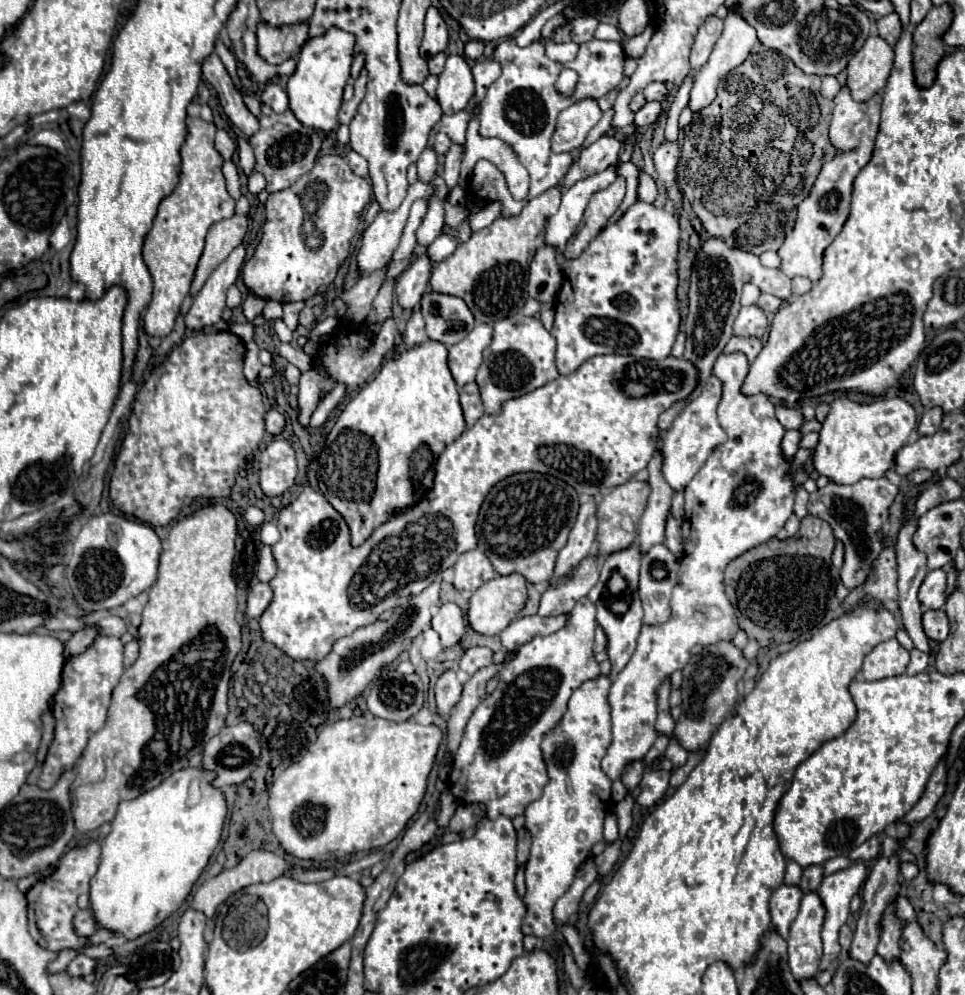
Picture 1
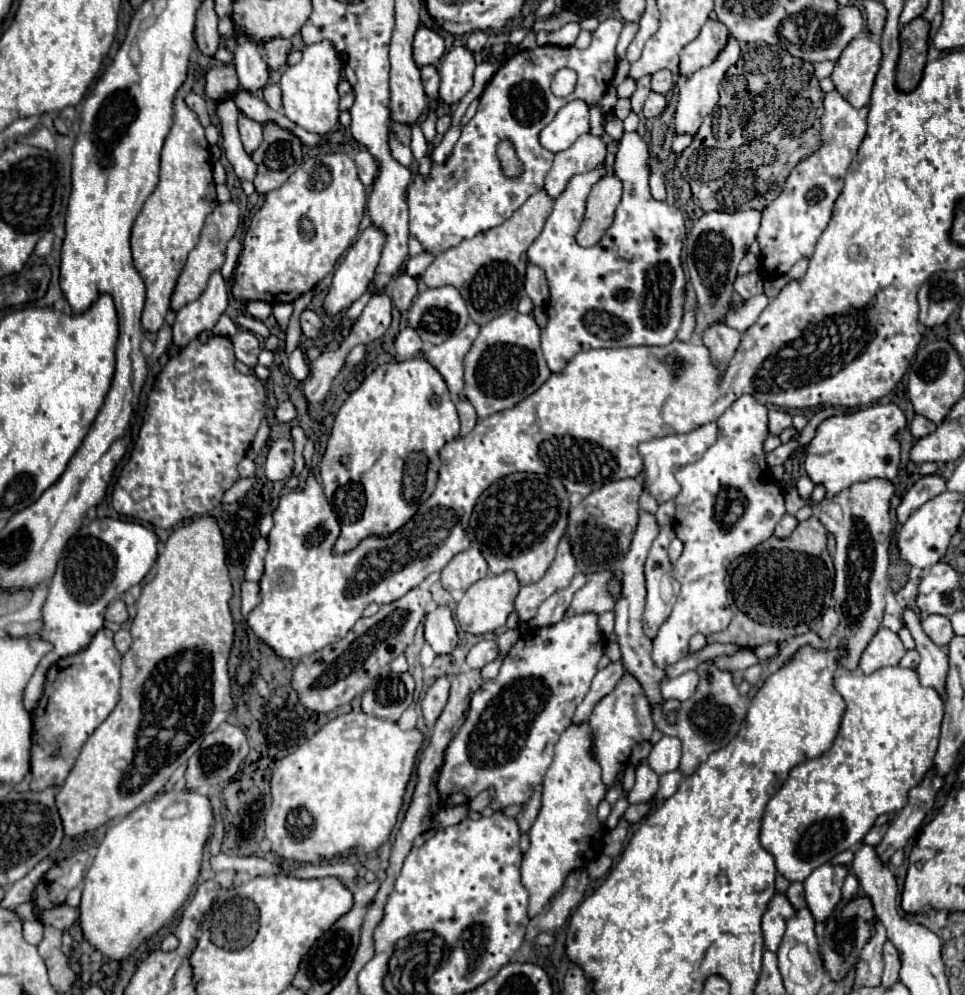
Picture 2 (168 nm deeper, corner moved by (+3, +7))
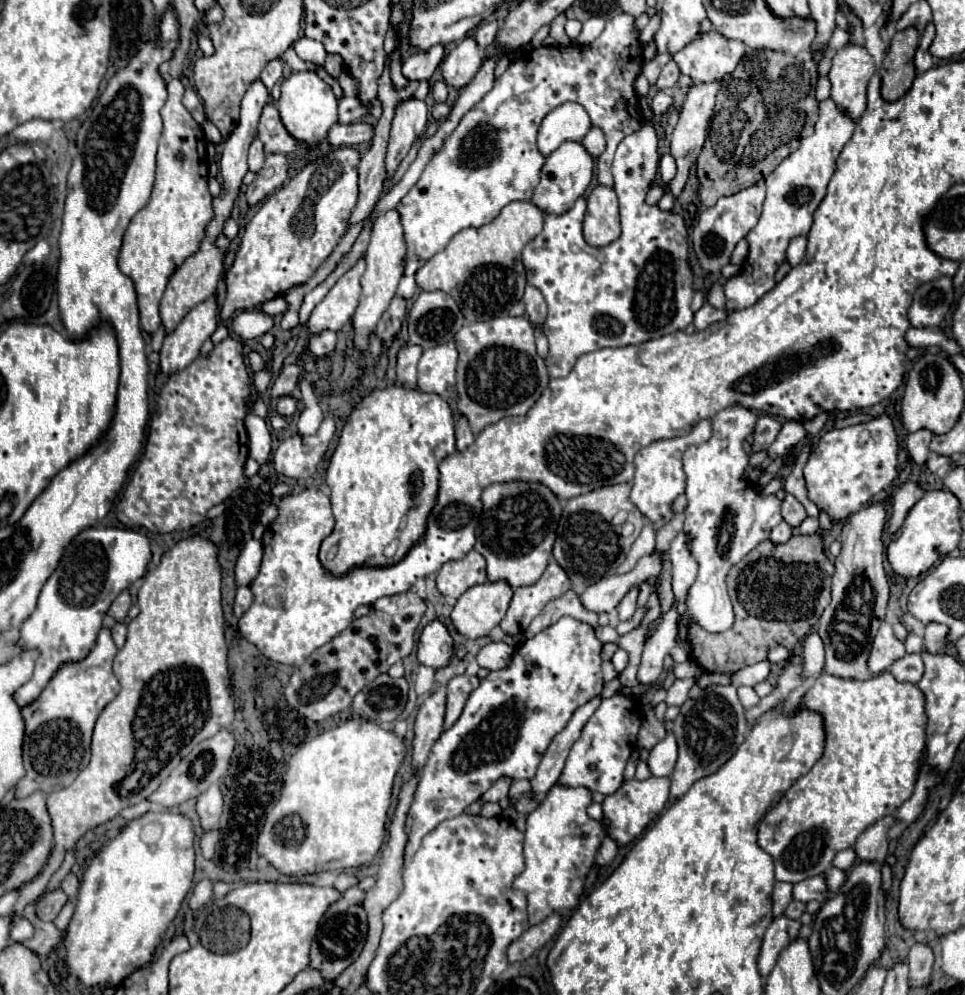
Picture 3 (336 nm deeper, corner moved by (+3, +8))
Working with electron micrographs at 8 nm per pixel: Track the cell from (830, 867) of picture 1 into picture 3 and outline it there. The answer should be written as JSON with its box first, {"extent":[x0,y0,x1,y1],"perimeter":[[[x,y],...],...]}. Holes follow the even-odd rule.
{"extent":[833,848,857,870],"perimeter":[[[853,848],[841,850],[841,852],[835,856],[835,860],[833,860],[833,866],[841,868],[841,870],[849,870],[849,868],[853,866],[855,858],[857,858],[857,856],[855,856],[855,850],[853,850]]]}

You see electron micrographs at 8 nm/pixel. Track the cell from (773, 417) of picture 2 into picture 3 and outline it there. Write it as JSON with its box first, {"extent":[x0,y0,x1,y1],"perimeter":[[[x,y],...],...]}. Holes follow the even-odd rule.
{"extent":[753,414,781,450],"perimeter":[[[761,414],[757,428],[755,428],[755,442],[753,442],[753,450],[763,450],[769,448],[773,444],[773,440],[777,438],[777,434],[781,432],[781,422],[777,422],[773,416],[769,414]]]}

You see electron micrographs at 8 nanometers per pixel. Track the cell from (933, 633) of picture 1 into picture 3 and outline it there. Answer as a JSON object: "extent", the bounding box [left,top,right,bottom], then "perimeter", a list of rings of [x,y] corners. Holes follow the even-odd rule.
{"extent":[925,622,949,654],"perimeter":[[[939,622],[927,624],[925,626],[925,648],[933,654],[943,652],[947,646],[947,634],[949,634],[949,628],[945,624],[939,624]]]}

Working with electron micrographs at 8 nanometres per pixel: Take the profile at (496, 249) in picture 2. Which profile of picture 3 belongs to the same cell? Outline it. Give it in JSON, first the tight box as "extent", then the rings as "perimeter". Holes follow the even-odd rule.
{"extent":[415,202,543,322],"perimeter":[[[533,202],[507,204],[491,224],[467,228],[453,236],[445,250],[435,254],[417,270],[415,280],[421,290],[449,292],[469,322],[507,316],[513,304],[523,298],[523,290],[527,286],[521,260],[523,248],[533,236],[537,236],[537,232],[541,232],[543,220],[543,210]]]}

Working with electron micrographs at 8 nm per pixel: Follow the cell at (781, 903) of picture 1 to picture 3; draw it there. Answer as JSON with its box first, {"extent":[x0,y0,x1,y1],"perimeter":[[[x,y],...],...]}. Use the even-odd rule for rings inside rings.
{"extent":[759,914,801,978],"perimeter":[[[785,914],[773,918],[773,922],[767,926],[767,932],[763,936],[763,946],[761,946],[761,954],[759,954],[759,972],[763,978],[769,976],[769,972],[775,966],[775,960],[779,956],[779,952],[799,934],[801,922],[799,920],[791,920]]]}

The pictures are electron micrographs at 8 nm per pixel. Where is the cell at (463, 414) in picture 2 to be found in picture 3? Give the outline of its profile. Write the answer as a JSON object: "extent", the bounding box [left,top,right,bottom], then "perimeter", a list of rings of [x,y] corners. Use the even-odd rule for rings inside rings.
{"extent":[455,414,473,450],"perimeter":[[[461,414],[457,420],[457,428],[455,428],[455,436],[457,436],[457,450],[465,450],[471,442],[473,442],[473,432],[469,428],[469,420]]]}

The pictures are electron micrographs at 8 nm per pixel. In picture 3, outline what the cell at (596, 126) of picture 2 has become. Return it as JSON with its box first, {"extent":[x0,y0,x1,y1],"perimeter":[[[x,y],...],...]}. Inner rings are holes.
{"extent":[581,126,605,156],"perimeter":[[[593,126],[581,142],[585,144],[585,148],[589,148],[589,152],[593,152],[593,156],[599,156],[605,150],[605,134],[597,126]]]}

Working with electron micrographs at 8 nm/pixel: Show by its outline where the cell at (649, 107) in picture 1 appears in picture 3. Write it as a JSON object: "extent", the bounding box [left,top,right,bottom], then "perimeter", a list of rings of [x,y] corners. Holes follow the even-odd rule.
{"extent":[651,92,673,116],"perimeter":[[[657,92],[657,96],[653,98],[653,102],[651,102],[651,110],[657,114],[657,116],[661,116],[661,114],[665,114],[667,112],[667,108],[673,104],[673,98],[667,94],[667,92]]]}

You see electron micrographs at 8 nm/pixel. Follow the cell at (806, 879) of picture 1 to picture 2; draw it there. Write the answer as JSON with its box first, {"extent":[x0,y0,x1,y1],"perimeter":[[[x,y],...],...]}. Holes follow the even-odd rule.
{"extent":[787,881,805,911],"perimeter":[[[799,881],[791,883],[789,889],[787,889],[787,899],[791,901],[791,905],[799,911],[805,907],[805,899],[803,899],[803,885]]]}

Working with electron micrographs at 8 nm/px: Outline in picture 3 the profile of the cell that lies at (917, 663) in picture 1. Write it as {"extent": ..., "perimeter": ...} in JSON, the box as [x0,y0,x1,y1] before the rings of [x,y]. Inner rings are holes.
{"extent":[889,654,923,684],"perimeter":[[[905,654],[901,660],[897,660],[889,672],[901,680],[901,682],[913,682],[917,684],[923,676],[923,660],[919,654]]]}

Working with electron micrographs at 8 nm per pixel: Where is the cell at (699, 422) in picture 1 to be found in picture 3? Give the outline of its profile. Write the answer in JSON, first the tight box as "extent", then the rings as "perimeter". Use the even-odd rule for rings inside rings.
{"extent":[631,422,711,530],"perimeter":[[[699,422],[689,434],[677,436],[671,440],[657,440],[645,448],[641,448],[635,456],[635,480],[631,488],[631,502],[647,516],[655,530],[659,530],[667,520],[671,520],[671,504],[673,500],[685,492],[685,472],[681,466],[681,456],[687,446],[703,444],[711,438],[711,422]]]}

